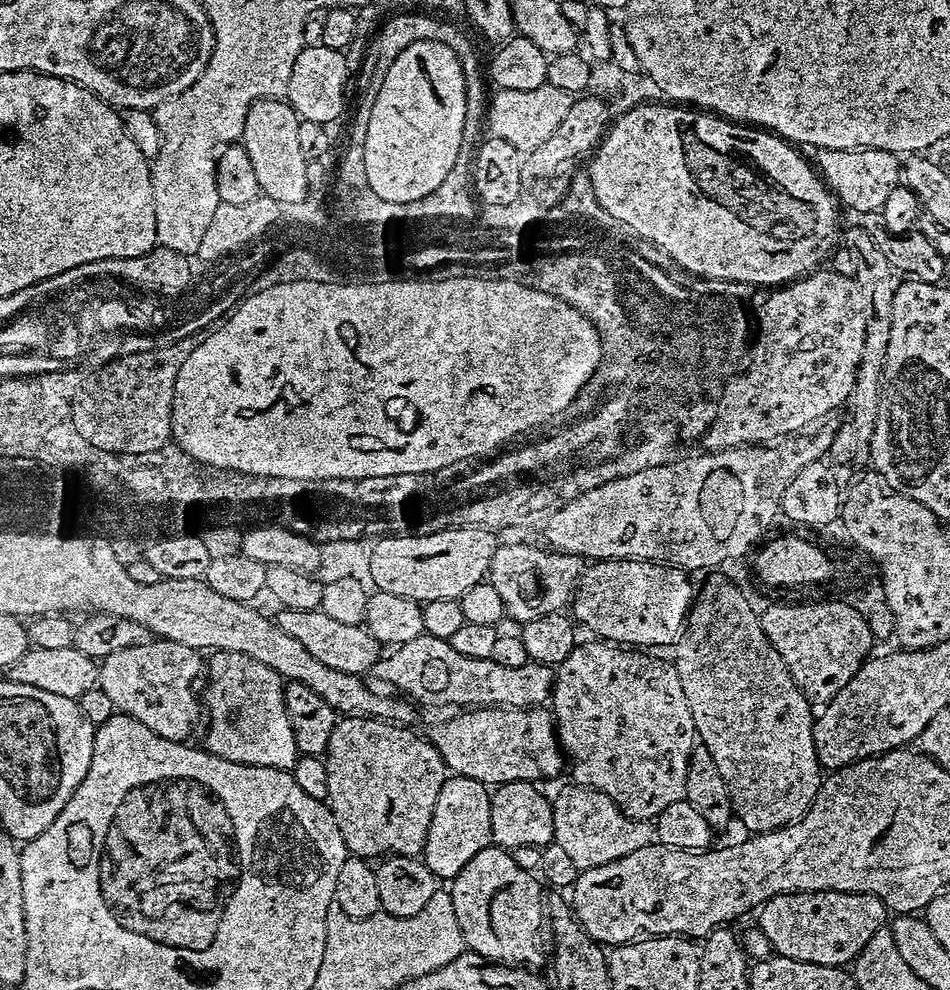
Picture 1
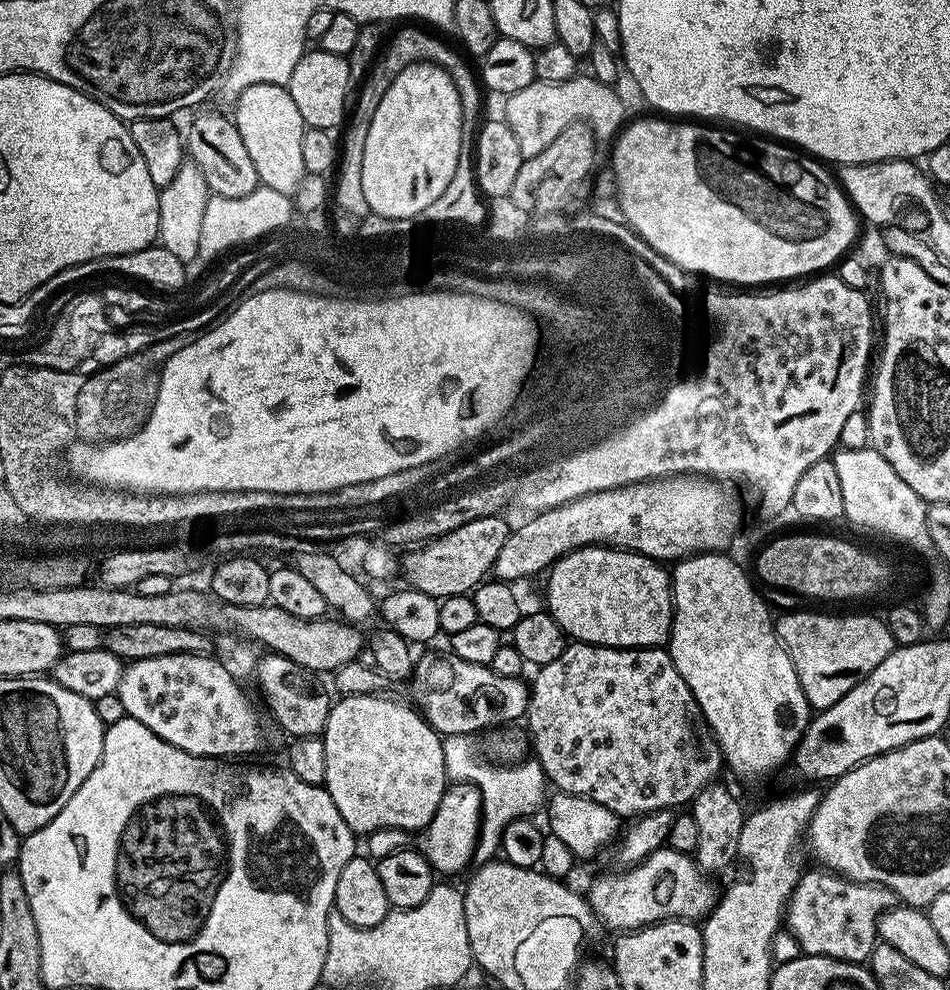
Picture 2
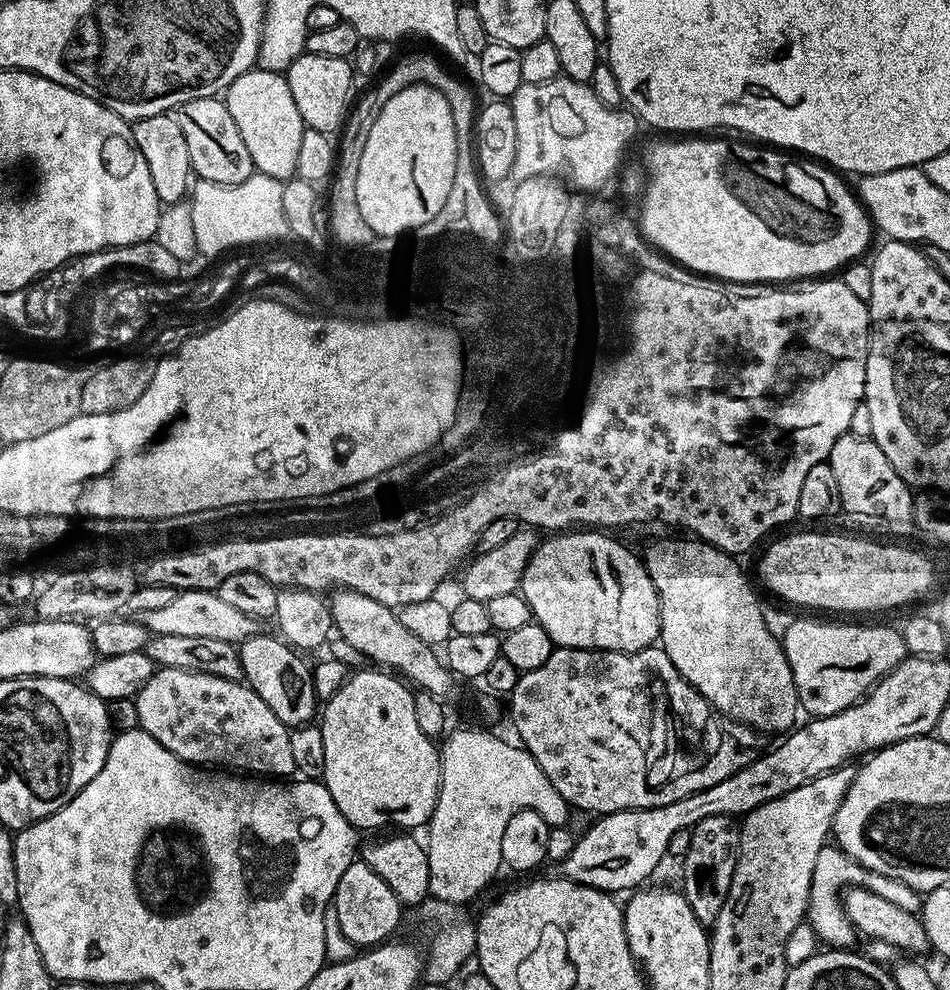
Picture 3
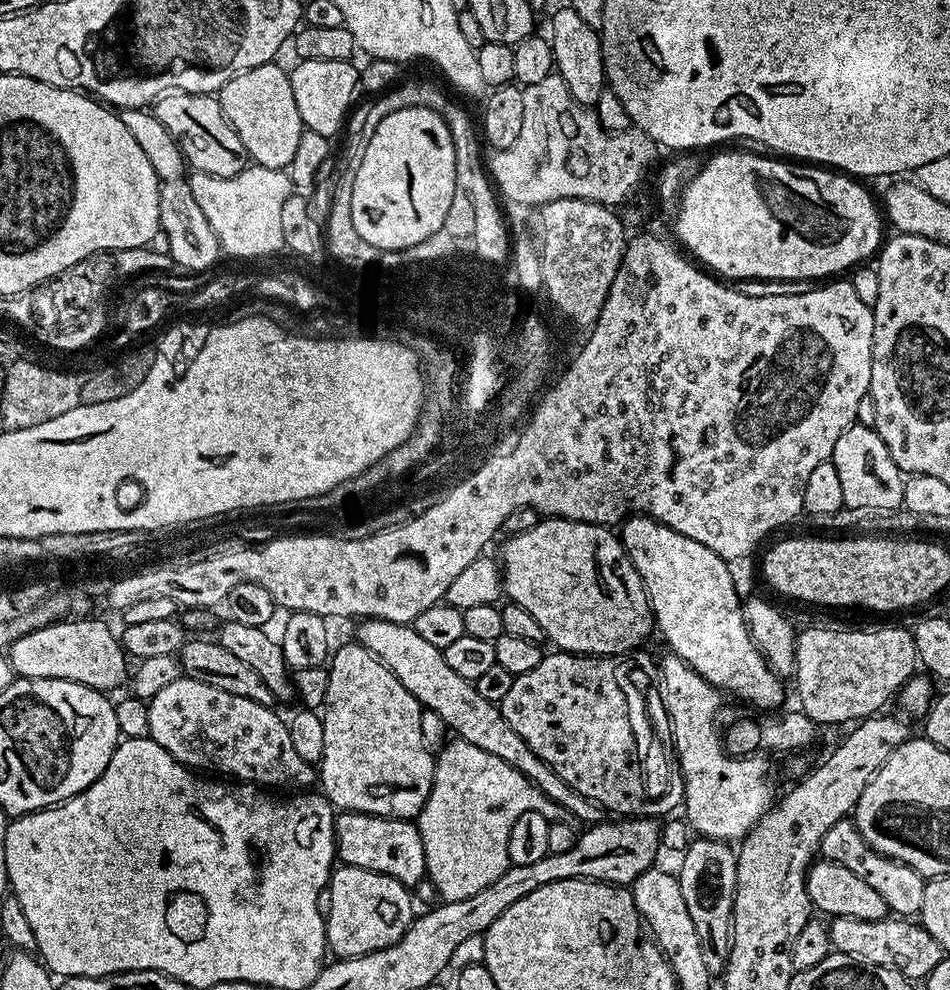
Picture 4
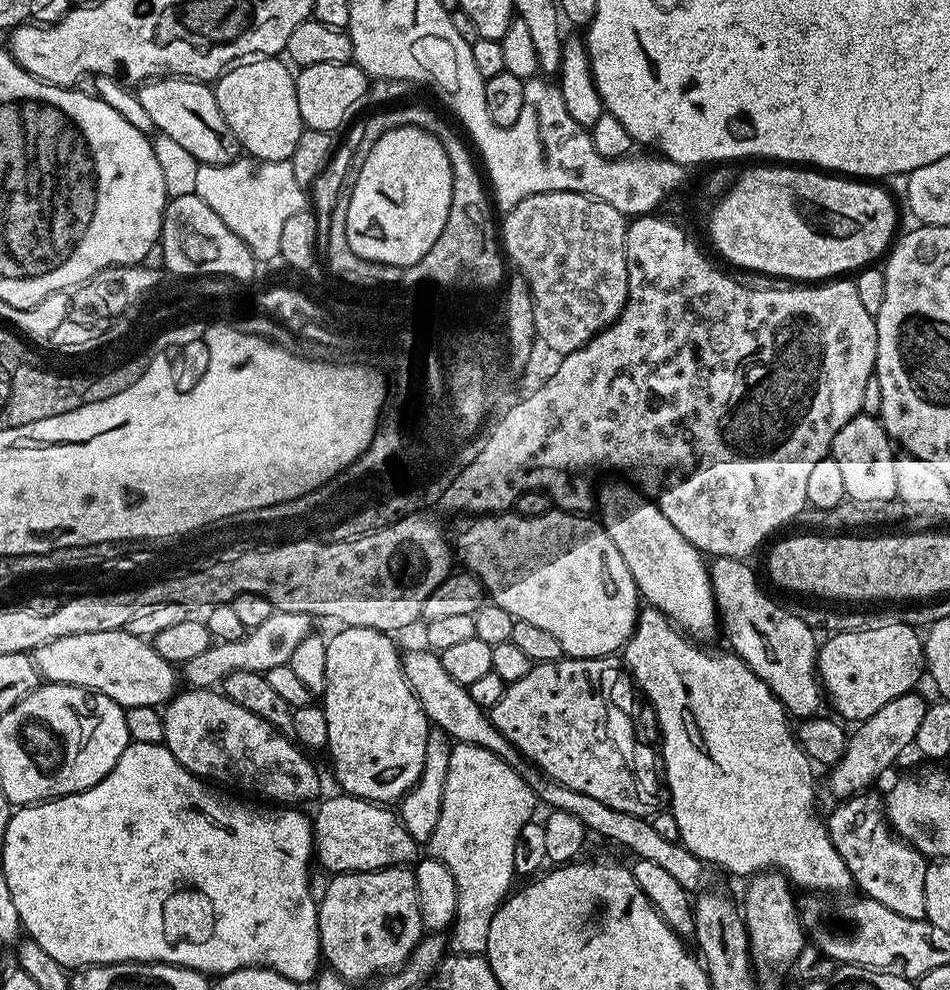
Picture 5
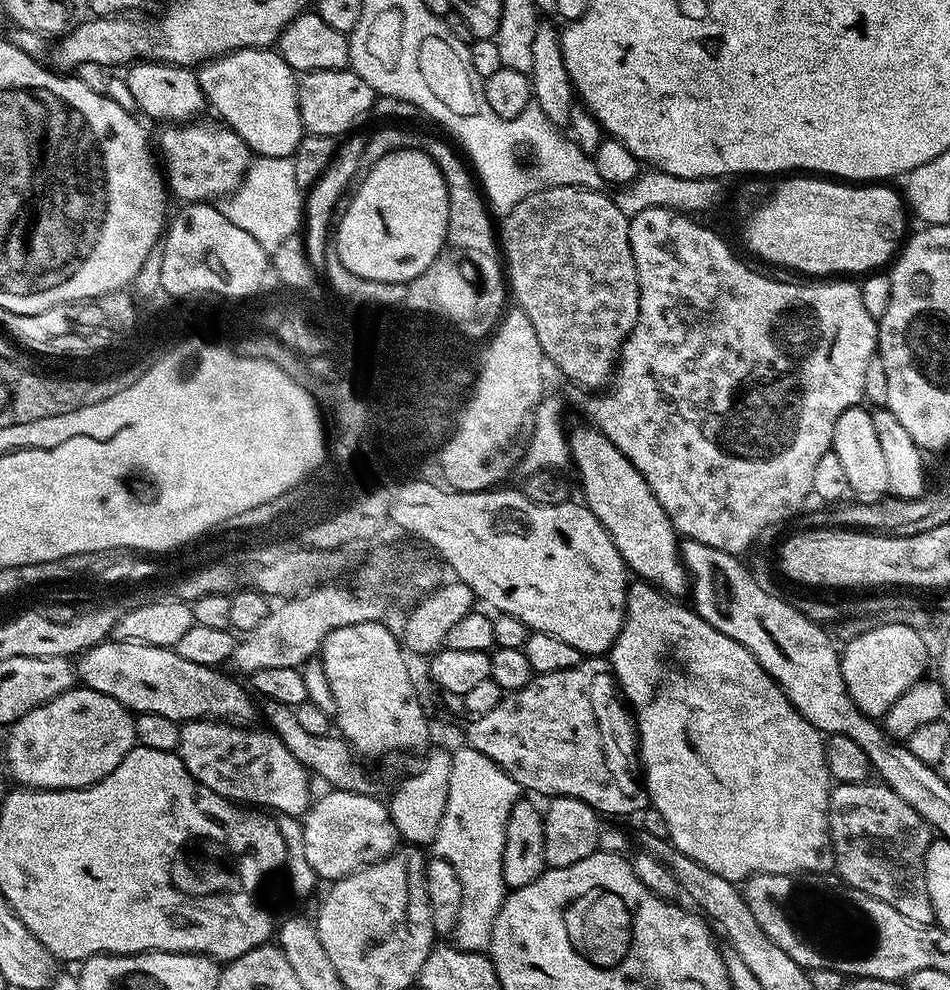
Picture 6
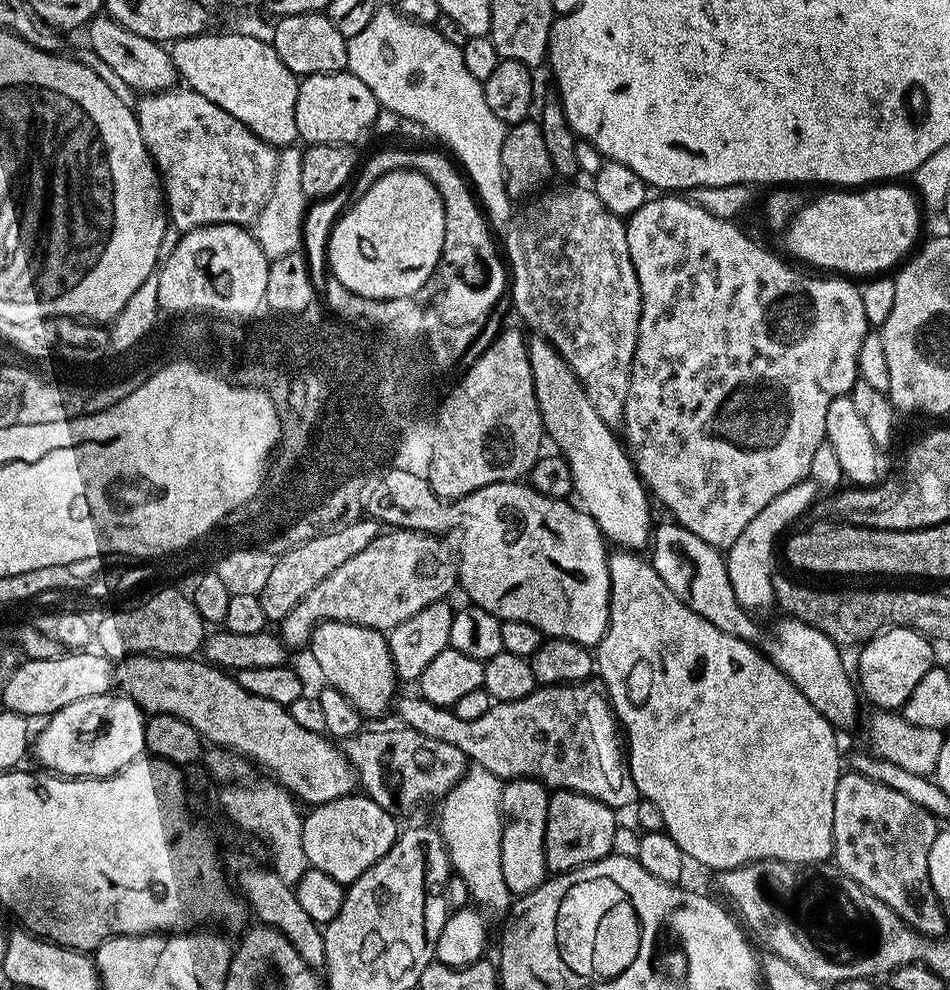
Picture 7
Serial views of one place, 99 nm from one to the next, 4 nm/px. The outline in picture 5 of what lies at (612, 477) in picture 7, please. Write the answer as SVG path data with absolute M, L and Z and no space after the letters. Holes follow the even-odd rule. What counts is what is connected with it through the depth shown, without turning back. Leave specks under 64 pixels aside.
M604 484L600 488L599 485L598 512L600 508L604 515L605 534L618 546L618 554L622 554L622 562L626 562L643 603L666 614L685 636L697 642L712 642L718 636L718 613L705 553L686 542L686 538L674 530L666 514L662 514L643 492L627 487Z

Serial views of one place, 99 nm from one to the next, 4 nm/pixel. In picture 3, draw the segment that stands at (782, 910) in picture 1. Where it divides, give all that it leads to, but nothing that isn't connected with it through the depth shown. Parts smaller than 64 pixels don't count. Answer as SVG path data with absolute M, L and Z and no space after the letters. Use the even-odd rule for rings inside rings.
M829 842L818 854L818 862L814 862L806 920L818 934L818 938L832 950L851 949L855 945L852 943L858 940L856 927L850 922L842 899L842 893L849 888L870 890L907 912L919 913L922 908L921 893L906 886L906 882L898 882L898 878L886 878L886 874L878 874L874 870L866 870L866 866L854 862L854 858L847 856L835 843Z

